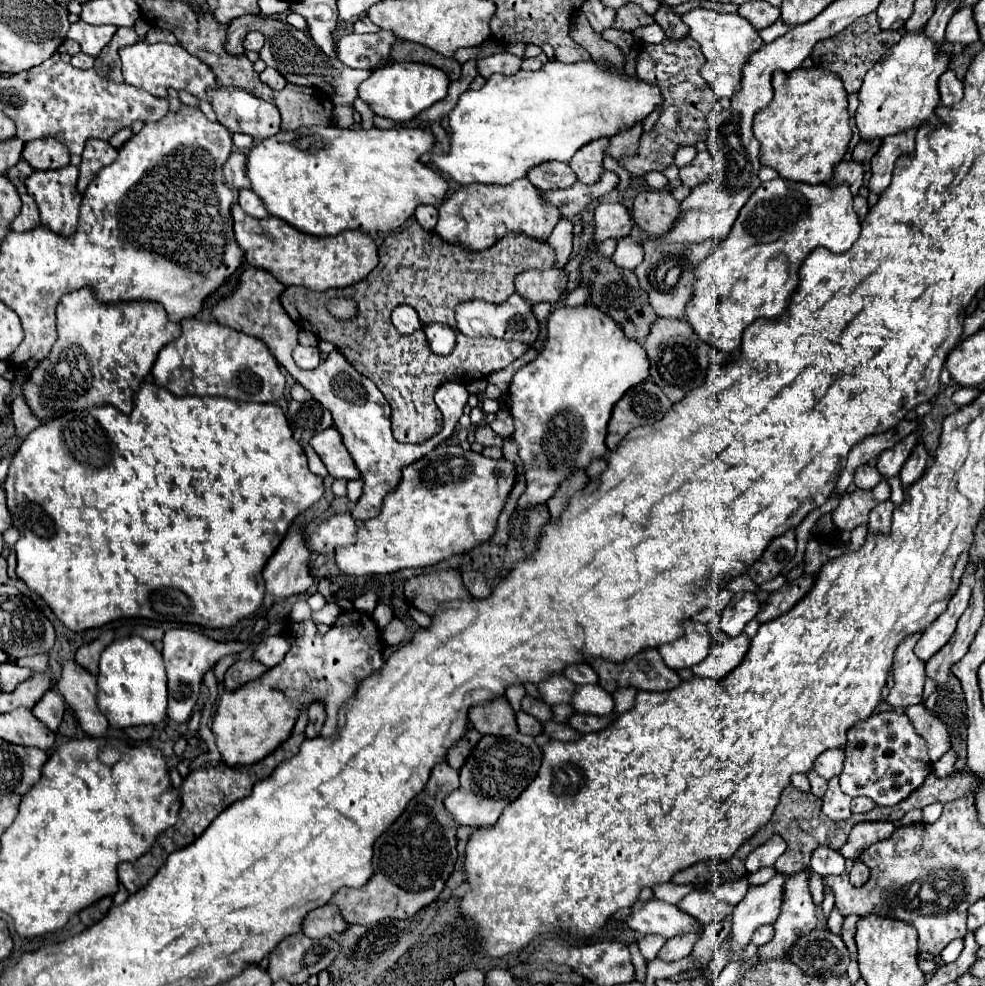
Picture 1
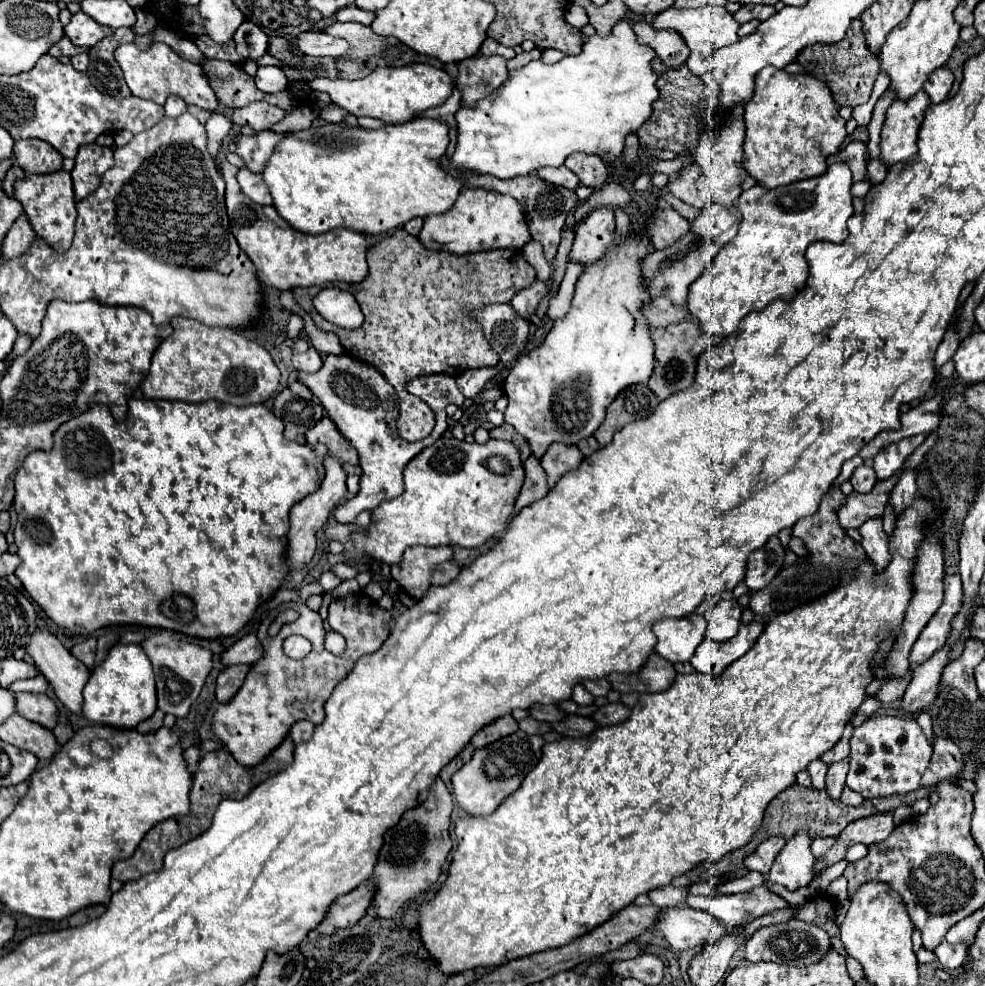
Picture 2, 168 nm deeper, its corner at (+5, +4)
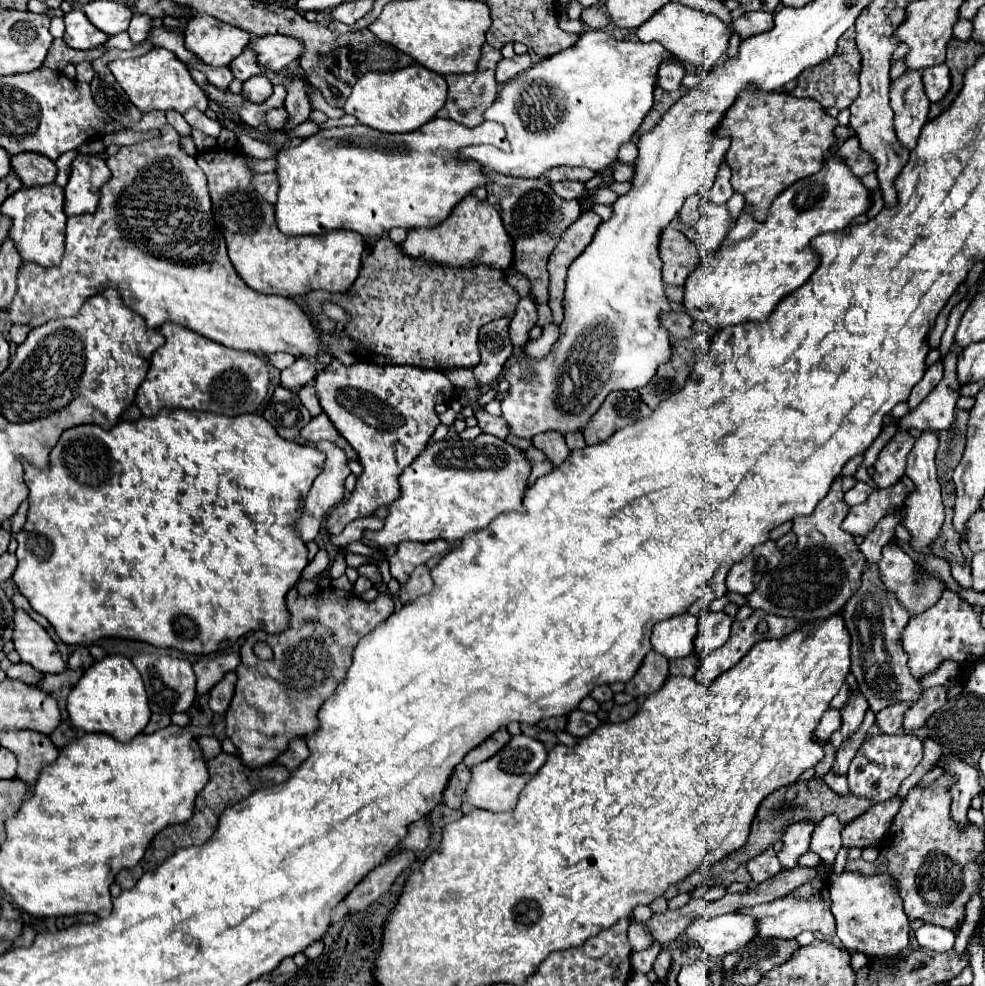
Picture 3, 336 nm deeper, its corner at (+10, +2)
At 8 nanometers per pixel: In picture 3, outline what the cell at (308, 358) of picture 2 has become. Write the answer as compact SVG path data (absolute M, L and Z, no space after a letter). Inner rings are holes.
M302 357L296 359L292 367L280 373L280 381L288 389L300 389L306 383L310 383L314 377L316 377L316 367L308 359L302 359Z

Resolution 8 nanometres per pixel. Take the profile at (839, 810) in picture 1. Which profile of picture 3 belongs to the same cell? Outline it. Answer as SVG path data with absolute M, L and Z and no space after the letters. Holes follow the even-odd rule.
M868 709L868 711L866 711L866 717L864 717L864 721L862 721L862 725L858 727L858 731L852 733L852 735L840 745L838 755L836 755L836 763L834 763L834 767L832 767L836 773L846 773L846 771L848 771L850 761L854 759L854 755L856 755L856 751L860 749L862 741L866 739L866 733L868 733L868 729L874 725L874 719L876 719L874 711Z

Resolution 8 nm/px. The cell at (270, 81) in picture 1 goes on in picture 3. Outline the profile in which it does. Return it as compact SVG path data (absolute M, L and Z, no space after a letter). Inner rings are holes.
M256 75L242 87L242 97L252 103L264 103L272 95L272 83L264 75Z

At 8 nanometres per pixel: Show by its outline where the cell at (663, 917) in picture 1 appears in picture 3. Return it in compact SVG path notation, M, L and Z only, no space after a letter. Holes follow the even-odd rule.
M726 913L714 919L694 921L686 929L686 935L690 937L690 941L704 947L708 955L722 957L750 943L758 935L758 927L756 919L750 915Z

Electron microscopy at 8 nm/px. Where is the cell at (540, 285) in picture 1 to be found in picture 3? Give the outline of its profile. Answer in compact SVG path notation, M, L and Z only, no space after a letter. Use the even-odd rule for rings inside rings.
M524 297L518 303L518 311L510 321L510 341L514 347L524 347L528 343L528 333L536 325L536 303L532 297Z

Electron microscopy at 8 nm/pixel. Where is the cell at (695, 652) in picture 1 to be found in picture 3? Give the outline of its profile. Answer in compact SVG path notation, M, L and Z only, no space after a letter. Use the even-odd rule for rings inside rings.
M682 613L656 623L652 629L652 649L666 659L686 657L694 651L694 637L698 633L698 617Z

